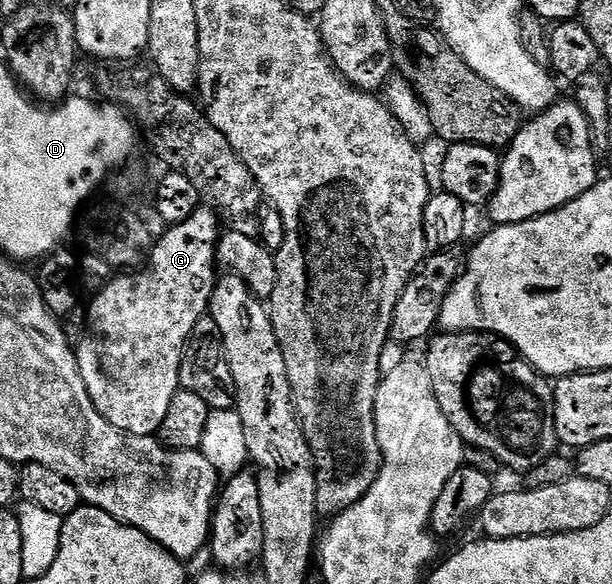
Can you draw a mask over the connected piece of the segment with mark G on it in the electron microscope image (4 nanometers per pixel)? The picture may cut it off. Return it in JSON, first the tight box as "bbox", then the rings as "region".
{"bbox":[77,204,221,438],"region":[[[201,204],[193,212],[193,216],[189,216],[189,220],[185,220],[176,226],[167,226],[164,229],[164,234],[160,233],[158,235],[156,244],[151,250],[151,256],[146,265],[136,269],[134,272],[116,273],[111,281],[92,297],[95,299],[89,302],[87,306],[87,331],[83,339],[77,344],[81,380],[85,380],[85,388],[89,392],[89,400],[93,400],[97,412],[101,412],[101,416],[105,416],[105,420],[109,420],[109,424],[113,424],[118,430],[124,430],[126,434],[136,434],[142,438],[158,435],[161,428],[161,420],[165,420],[166,414],[169,413],[169,404],[173,404],[173,396],[181,389],[179,384],[179,369],[181,368],[183,352],[187,349],[187,342],[191,339],[191,333],[197,324],[197,320],[201,320],[208,313],[211,297],[215,291],[217,281],[217,273],[215,274],[215,270],[217,271],[217,251],[221,237],[219,222],[221,223],[220,215],[210,205]]]}

